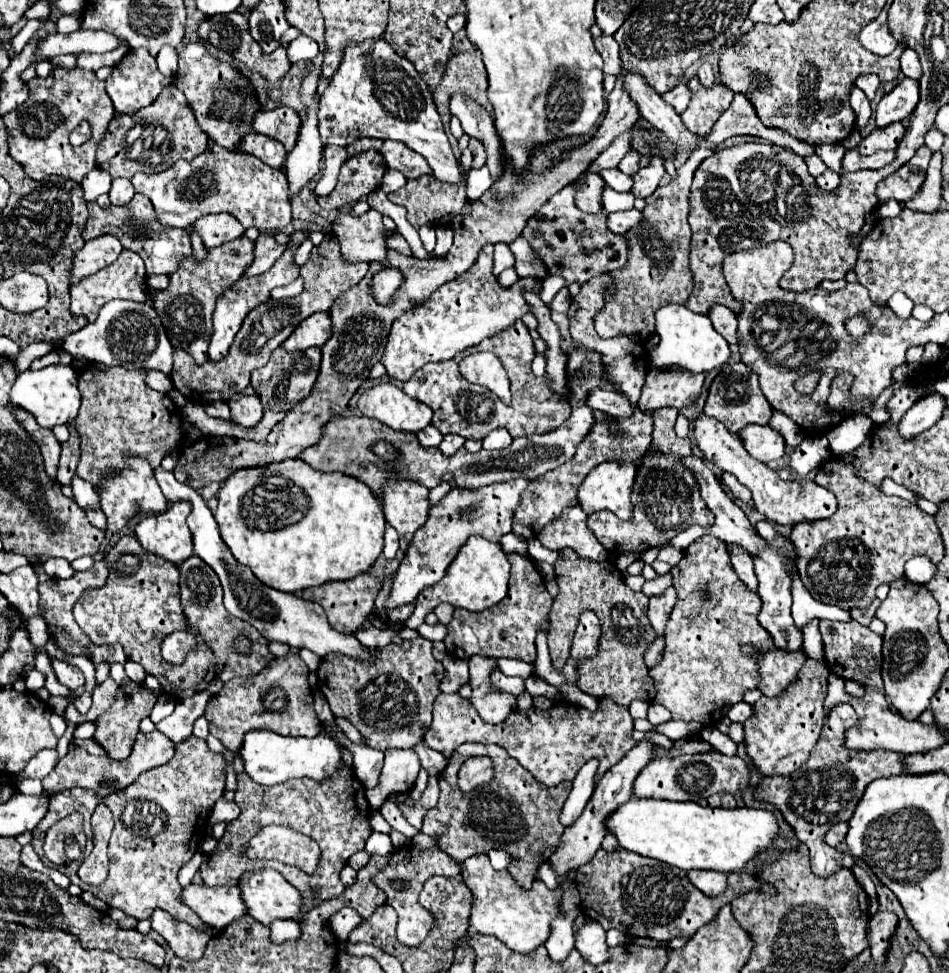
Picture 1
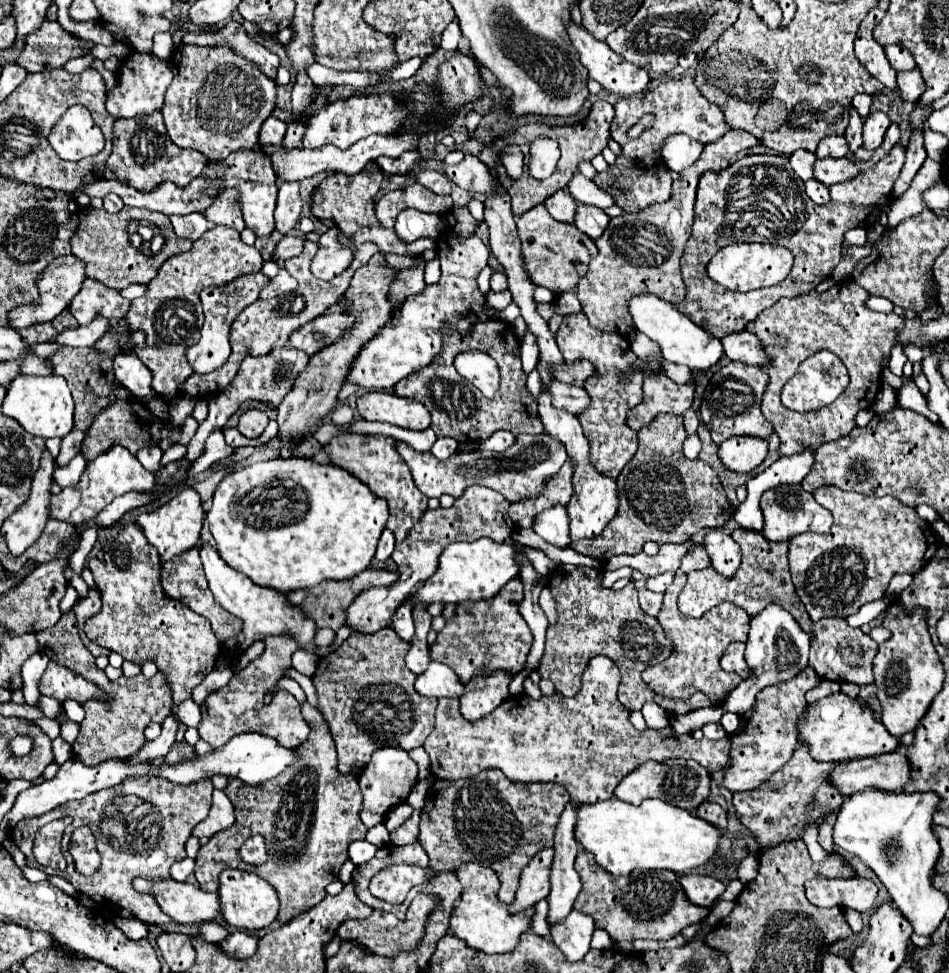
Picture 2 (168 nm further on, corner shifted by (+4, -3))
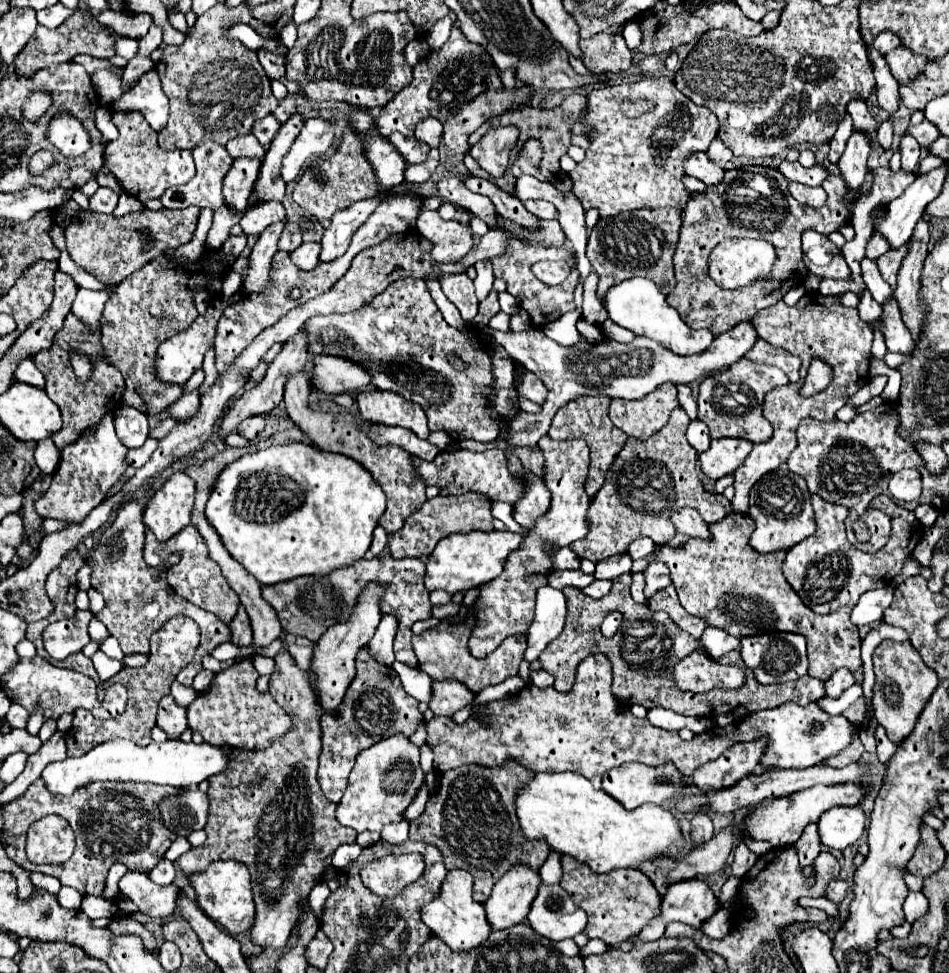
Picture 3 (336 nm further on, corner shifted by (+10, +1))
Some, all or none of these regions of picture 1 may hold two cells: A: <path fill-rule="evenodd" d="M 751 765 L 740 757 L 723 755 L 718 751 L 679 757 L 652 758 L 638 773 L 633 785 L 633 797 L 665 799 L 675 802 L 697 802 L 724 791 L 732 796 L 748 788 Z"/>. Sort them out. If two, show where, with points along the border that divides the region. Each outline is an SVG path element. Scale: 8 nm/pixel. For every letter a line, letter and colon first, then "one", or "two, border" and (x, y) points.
A: one

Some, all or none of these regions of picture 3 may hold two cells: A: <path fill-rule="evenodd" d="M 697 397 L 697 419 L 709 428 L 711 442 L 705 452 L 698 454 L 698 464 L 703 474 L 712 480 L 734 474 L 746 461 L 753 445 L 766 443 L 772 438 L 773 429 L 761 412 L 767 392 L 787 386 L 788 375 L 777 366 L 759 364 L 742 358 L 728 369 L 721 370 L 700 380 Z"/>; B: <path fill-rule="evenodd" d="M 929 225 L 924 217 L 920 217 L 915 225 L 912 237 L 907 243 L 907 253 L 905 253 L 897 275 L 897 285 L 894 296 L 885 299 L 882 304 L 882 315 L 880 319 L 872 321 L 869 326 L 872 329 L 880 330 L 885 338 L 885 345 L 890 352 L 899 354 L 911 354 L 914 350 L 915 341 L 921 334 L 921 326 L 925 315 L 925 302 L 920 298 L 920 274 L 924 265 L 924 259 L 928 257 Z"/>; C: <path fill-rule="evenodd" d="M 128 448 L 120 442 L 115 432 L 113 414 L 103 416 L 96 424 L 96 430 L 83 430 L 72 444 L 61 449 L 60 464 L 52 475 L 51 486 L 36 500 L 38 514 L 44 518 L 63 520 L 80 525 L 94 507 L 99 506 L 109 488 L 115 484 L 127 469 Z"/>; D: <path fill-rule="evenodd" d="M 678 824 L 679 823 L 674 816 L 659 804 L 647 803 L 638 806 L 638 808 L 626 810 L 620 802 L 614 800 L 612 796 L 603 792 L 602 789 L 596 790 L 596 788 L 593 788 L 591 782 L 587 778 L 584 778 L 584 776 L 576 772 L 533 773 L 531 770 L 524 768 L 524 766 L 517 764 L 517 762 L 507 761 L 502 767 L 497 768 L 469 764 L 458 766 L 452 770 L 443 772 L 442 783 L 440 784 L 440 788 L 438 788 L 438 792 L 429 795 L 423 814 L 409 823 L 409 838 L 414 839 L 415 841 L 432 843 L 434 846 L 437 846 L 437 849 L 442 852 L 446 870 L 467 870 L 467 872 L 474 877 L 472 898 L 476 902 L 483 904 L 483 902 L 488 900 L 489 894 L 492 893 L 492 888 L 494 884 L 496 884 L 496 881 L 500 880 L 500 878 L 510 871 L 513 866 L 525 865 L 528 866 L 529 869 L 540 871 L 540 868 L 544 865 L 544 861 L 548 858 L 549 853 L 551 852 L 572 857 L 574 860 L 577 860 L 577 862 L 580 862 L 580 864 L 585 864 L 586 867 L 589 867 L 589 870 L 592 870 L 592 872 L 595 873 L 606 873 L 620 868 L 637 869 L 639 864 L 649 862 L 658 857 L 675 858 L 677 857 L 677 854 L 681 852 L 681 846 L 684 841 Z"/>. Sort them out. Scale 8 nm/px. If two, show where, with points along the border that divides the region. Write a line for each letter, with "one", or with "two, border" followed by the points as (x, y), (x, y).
A: two, border (711, 439), (723, 436), (737, 437), (749, 441), (752, 445)
B: two, border (894, 294), (898, 302), (901, 319), (914, 341)
C: one
D: two, border (533, 773), (516, 789), (515, 814), (520, 832), (529, 840), (541, 840), (552, 851)

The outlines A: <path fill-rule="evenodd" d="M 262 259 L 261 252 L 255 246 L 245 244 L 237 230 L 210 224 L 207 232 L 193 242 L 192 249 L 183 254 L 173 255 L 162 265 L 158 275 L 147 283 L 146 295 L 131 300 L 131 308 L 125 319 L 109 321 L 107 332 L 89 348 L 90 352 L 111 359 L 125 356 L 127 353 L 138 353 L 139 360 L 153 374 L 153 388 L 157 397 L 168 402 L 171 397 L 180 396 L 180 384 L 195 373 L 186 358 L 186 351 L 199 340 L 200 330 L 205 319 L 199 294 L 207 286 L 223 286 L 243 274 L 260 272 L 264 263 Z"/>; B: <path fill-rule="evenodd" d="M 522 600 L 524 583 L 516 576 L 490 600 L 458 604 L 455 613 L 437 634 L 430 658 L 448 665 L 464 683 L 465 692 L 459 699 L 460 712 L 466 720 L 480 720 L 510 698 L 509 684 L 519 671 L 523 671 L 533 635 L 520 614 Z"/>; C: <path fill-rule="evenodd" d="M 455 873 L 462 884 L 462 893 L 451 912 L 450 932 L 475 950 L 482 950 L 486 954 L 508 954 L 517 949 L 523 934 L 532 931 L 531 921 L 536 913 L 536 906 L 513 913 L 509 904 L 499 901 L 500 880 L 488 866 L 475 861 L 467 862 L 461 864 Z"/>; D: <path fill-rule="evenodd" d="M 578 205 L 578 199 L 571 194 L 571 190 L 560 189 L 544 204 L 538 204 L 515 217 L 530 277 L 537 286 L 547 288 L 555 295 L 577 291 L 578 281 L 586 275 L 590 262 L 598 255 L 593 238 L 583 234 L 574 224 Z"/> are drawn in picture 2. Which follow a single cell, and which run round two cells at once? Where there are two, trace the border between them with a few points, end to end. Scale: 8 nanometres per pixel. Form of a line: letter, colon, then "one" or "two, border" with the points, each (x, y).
A: two, border (125, 319), (134, 329), (141, 328), (145, 332), (145, 347), (137, 352)
B: two, border (515, 674), (506, 669), (493, 669), (490, 672), (476, 673), (464, 684)
C: one
D: two, border (544, 204), (545, 208), (554, 217), (561, 221), (573, 223)

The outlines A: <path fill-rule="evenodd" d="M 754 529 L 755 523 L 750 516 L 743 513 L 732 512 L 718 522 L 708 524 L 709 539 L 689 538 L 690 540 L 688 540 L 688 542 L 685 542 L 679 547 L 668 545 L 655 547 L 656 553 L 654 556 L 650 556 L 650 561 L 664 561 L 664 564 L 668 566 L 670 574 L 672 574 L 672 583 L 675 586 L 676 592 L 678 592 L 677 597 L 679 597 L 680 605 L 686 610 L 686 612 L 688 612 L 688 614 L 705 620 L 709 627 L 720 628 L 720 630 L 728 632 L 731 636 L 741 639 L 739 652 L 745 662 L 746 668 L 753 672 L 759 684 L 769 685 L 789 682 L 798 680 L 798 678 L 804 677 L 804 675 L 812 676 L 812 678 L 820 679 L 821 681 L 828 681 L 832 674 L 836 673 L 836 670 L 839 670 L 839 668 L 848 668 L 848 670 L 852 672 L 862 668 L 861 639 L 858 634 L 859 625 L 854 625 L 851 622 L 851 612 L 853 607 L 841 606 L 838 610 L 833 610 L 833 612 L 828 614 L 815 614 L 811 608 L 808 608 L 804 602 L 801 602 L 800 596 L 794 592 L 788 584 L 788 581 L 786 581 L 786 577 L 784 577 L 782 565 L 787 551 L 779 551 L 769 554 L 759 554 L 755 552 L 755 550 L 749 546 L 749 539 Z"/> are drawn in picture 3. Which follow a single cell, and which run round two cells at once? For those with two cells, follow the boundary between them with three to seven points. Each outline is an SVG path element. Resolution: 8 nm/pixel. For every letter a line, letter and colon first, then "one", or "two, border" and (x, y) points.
A: two, border (740, 638), (764, 632), (788, 631), (800, 633), (806, 641), (807, 674)

